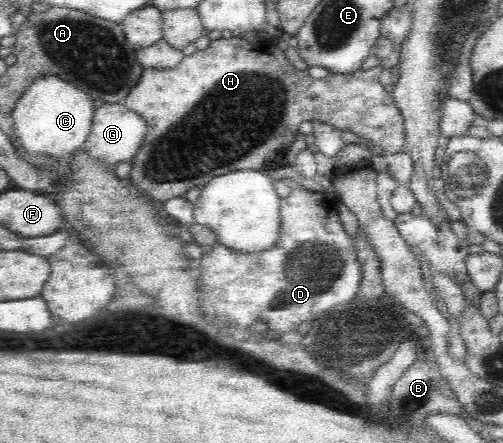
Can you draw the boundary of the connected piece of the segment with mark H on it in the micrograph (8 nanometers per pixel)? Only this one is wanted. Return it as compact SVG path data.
M233 36L233 38L219 38L215 42L209 44L209 48L205 50L197 50L191 55L185 55L183 60L171 68L171 70L157 70L156 68L145 68L142 75L139 77L137 84L129 92L129 96L125 98L127 108L136 112L146 122L146 133L143 137L141 146L137 149L136 155L133 156L132 169L130 170L131 180L139 190L145 190L145 196L149 196L151 200L171 200L175 196L181 196L187 192L187 188L197 186L197 188L205 188L205 184L219 176L219 174L227 174L231 170L267 170L271 164L275 166L283 165L284 160L282 150L284 149L284 134L285 131L294 131L299 128L299 125L304 120L319 121L325 124L330 124L339 130L349 130L354 132L365 142L371 142L376 148L382 150L383 155L399 152L404 148L405 131L404 118L395 106L392 94L385 90L384 85L381 84L379 78L371 78L375 88L361 88L365 82L361 80L363 72L368 70L359 69L353 74L331 73L325 78L315 79L309 75L306 70L299 70L293 67L289 62L285 51L277 49L275 40L265 40L260 42L250 42L243 37Z

